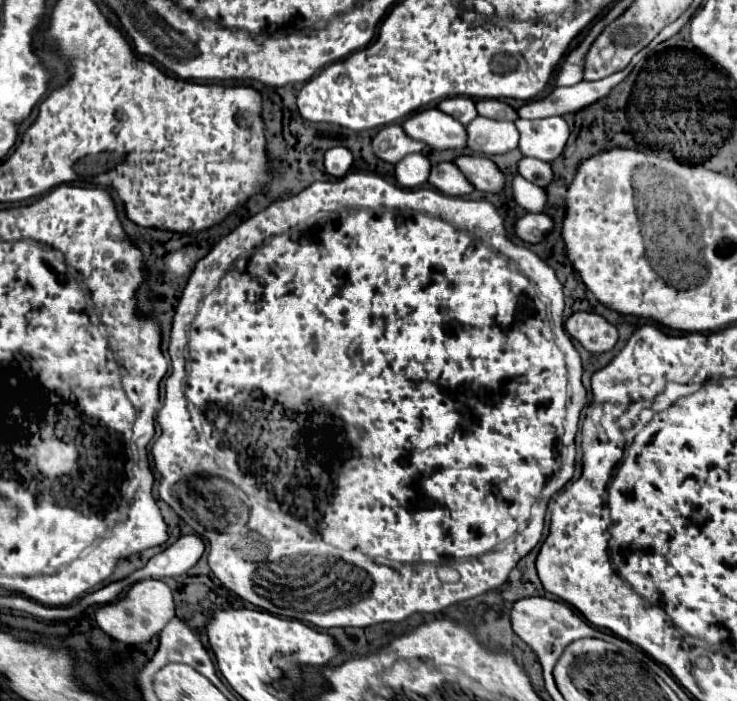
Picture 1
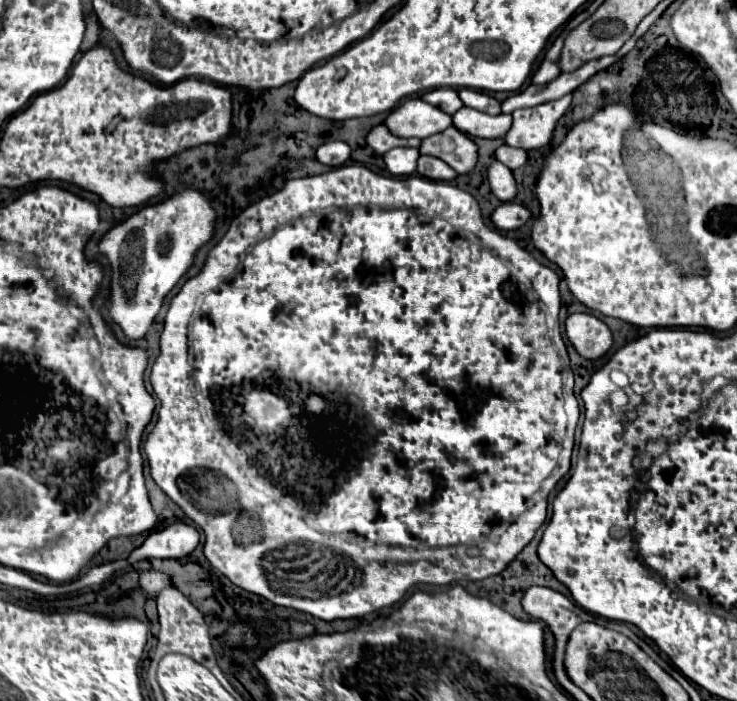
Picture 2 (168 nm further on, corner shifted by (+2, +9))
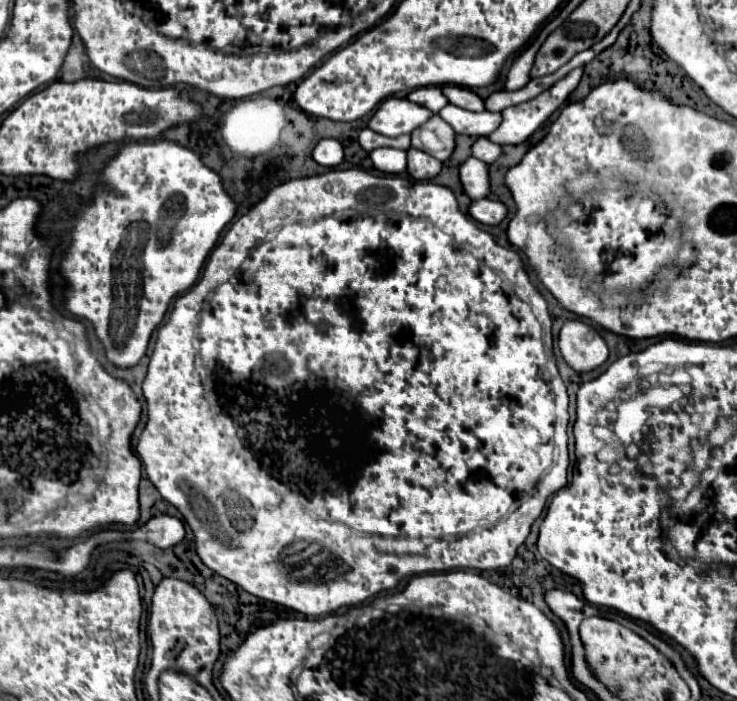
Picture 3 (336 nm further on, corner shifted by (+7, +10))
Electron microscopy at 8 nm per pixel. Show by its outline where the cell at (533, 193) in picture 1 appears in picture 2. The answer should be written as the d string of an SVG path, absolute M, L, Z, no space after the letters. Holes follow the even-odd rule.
M493 162L487 168L487 182L491 186L491 192L501 200L501 202L509 202L515 194L515 178L511 174L511 170L507 166L503 166L501 162Z

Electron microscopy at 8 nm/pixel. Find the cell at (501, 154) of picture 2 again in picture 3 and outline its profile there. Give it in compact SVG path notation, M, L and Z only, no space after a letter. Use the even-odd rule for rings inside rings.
M480 137L474 147L472 147L472 155L484 163L494 163L500 155L502 155L502 147L496 143L490 143L488 139Z

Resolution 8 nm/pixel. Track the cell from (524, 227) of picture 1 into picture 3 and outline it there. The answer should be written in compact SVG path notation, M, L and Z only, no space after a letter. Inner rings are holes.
M478 199L470 205L470 215L484 225L498 225L500 221L506 219L508 215L508 207L500 201L492 201L492 199Z

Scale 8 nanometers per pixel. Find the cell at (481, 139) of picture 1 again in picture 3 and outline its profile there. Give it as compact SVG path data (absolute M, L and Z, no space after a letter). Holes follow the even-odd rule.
M446 105L438 115L456 133L472 135L472 137L488 137L502 121L500 113L490 113L490 111L472 113L472 111L464 111L464 109L456 107L456 105Z

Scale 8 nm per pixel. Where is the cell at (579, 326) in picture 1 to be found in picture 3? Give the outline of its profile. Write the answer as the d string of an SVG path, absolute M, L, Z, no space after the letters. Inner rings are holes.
M566 321L560 329L558 347L566 363L576 371L592 371L608 359L606 341L584 321Z

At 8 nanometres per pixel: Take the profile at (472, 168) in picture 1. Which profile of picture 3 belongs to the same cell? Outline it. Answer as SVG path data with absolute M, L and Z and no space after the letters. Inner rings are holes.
M434 115L426 125L420 126L412 133L412 147L436 157L438 161L446 161L454 153L456 133L448 123Z

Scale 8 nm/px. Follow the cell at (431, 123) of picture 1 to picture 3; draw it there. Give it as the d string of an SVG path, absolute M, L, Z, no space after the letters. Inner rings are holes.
M390 97L386 99L378 111L372 115L368 127L386 137L398 137L404 133L412 133L420 125L424 125L434 113L410 99Z

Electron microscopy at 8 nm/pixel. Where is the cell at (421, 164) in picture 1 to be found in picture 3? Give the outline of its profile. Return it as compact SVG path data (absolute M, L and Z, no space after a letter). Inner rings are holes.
M374 149L370 153L370 159L374 163L374 167L382 173L390 173L390 175L400 175L406 171L406 151L400 149Z

